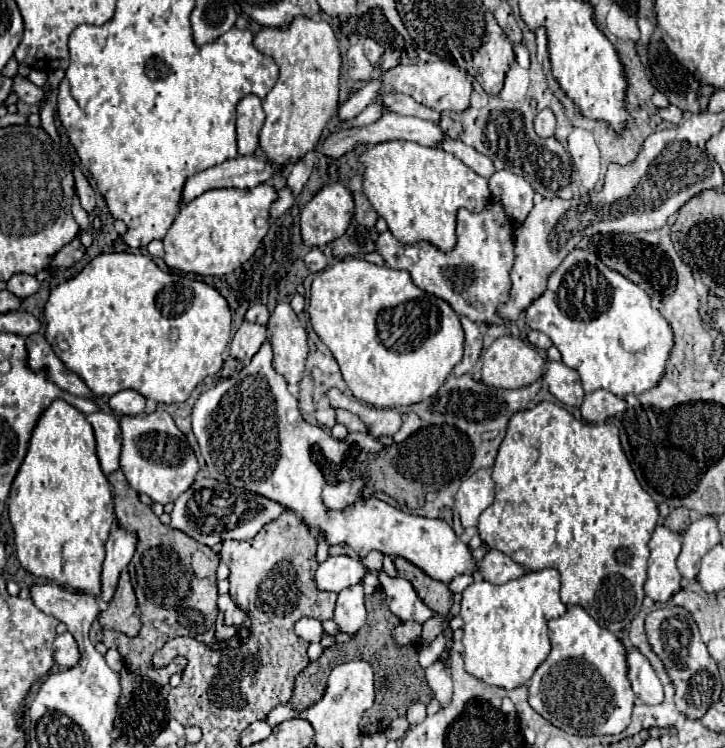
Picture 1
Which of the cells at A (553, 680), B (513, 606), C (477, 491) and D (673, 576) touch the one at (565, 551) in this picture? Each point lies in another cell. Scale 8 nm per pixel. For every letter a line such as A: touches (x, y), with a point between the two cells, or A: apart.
A: touches (594, 618)
B: touches (559, 581)
C: touches (492, 499)
D: touches (653, 530)

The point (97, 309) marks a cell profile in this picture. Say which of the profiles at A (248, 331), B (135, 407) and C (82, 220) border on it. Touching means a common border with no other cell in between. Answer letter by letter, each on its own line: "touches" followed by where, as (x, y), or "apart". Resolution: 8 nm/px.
A: touches (229, 343)
B: touches (130, 388)
C: apart

